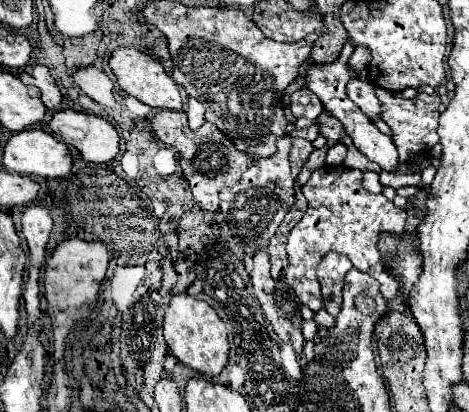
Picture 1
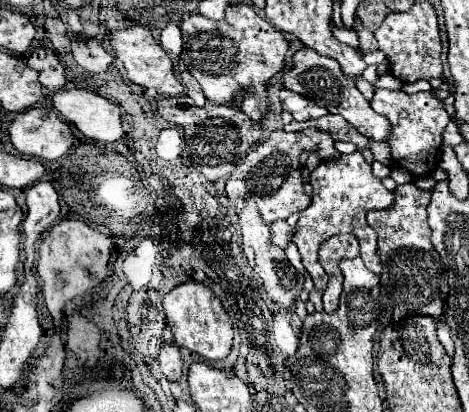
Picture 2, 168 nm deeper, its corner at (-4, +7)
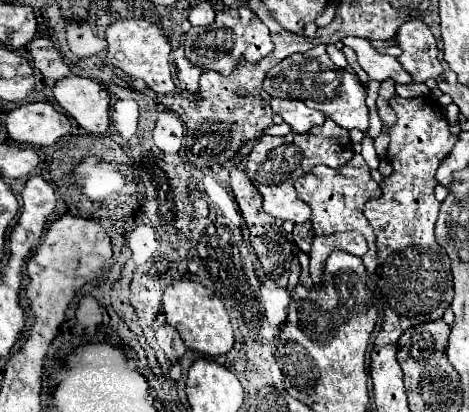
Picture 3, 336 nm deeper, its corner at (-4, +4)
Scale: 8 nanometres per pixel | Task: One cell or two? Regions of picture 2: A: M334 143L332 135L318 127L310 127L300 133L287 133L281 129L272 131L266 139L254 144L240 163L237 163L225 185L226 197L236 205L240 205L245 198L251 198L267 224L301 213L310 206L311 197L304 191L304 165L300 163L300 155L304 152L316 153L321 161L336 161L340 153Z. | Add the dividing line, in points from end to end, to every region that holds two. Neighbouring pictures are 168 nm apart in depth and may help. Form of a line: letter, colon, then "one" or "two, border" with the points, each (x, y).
A: one

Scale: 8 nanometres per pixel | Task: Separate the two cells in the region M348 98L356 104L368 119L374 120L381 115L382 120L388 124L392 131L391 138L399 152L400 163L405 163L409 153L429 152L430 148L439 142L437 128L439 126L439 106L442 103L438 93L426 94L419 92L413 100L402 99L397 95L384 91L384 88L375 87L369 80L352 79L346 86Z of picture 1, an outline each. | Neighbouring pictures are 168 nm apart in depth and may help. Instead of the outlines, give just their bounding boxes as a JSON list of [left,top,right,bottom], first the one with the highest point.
[[346,79,382,120],[375,87,442,163]]

